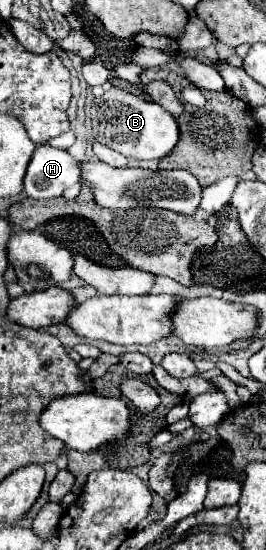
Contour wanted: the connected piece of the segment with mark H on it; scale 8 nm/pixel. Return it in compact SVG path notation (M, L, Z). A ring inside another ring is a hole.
M38 145L24 177L24 191L32 199L54 199L60 197L66 187L78 181L80 167L68 151Z

